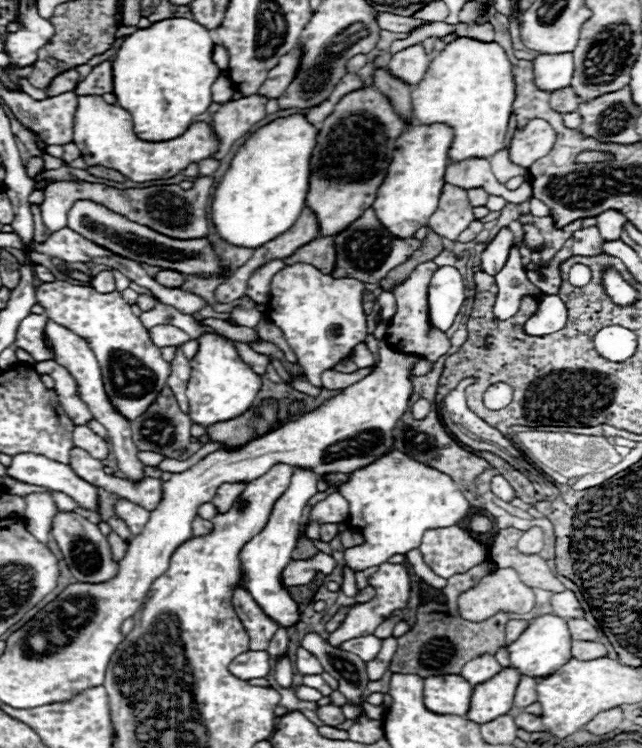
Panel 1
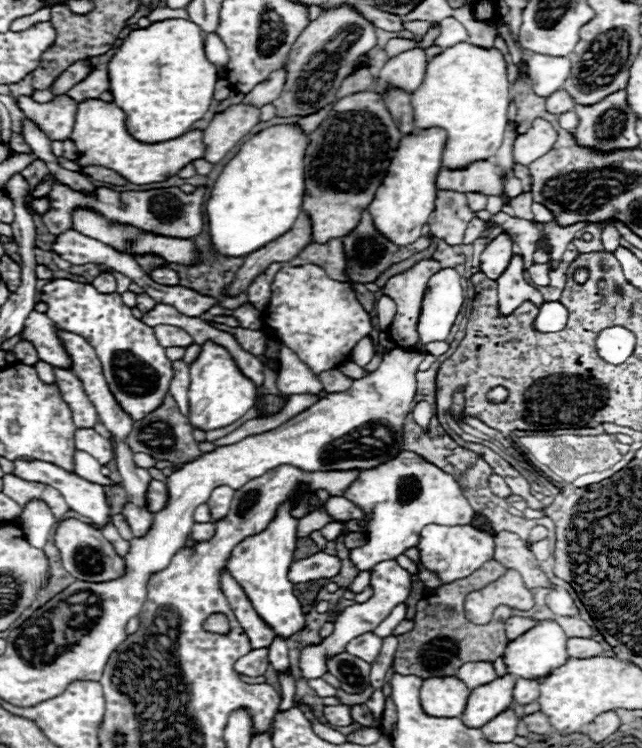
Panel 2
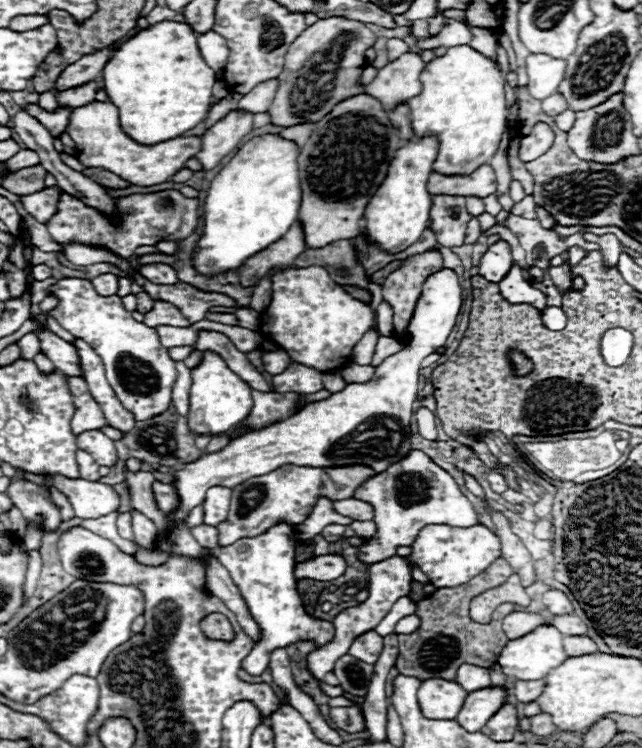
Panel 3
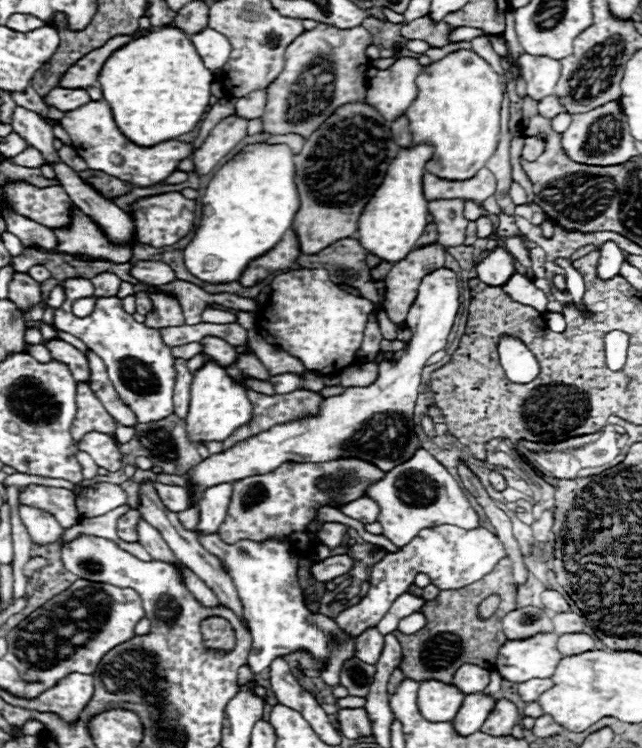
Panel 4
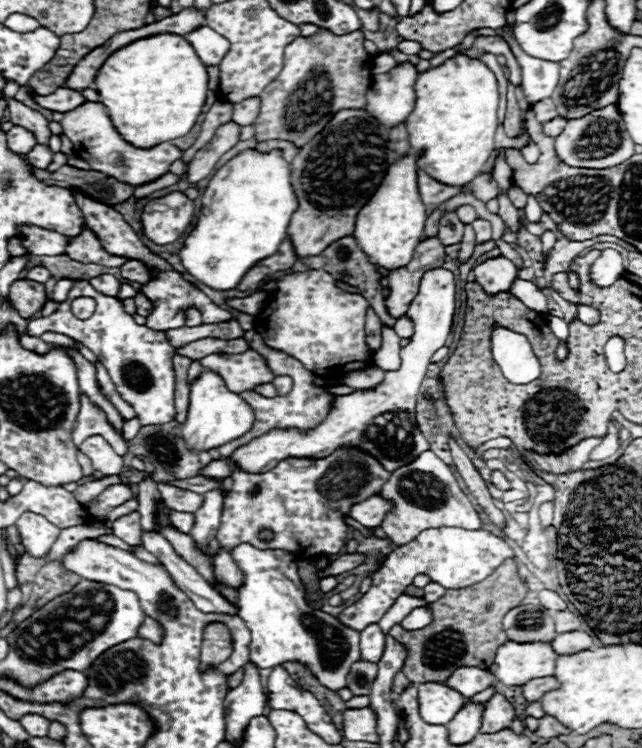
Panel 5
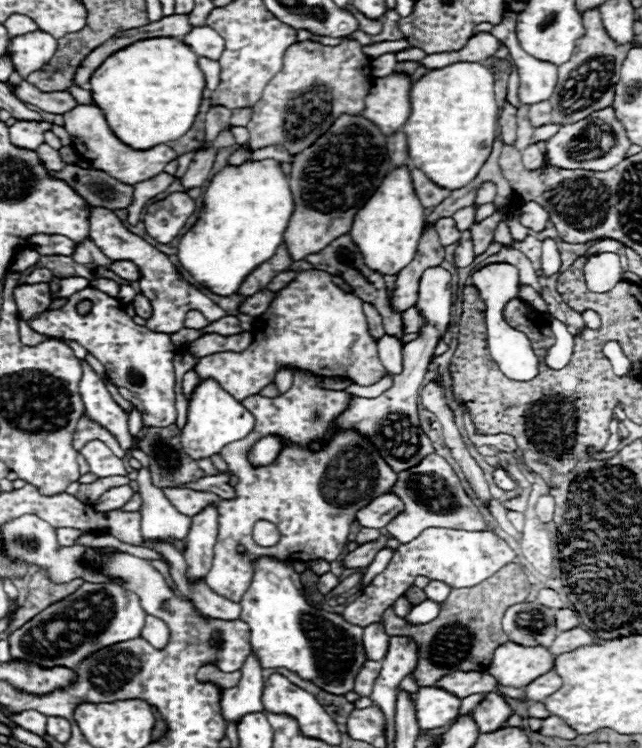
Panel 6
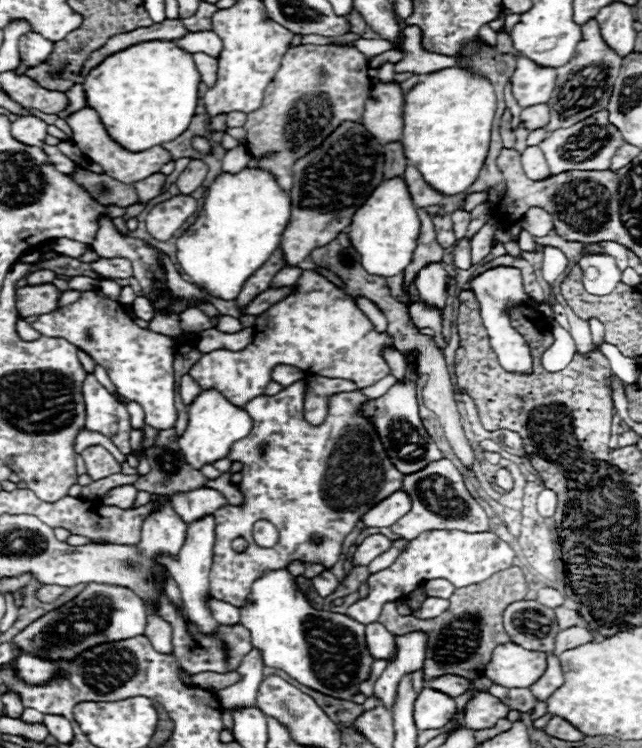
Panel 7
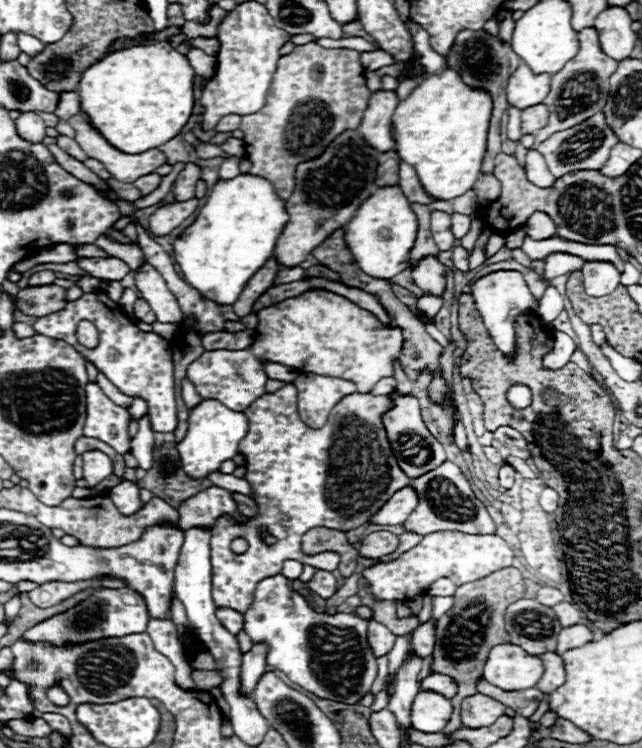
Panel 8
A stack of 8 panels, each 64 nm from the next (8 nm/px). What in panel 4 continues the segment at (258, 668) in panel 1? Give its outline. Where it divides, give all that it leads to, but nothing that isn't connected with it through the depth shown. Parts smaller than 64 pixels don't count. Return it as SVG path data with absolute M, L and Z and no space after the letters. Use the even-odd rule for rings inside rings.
M196 532L200 544L220 558L230 572L252 634L252 650L248 656L248 668L260 674L270 666L276 656L286 656L294 650L306 648L314 658L330 660L330 666L320 674L328 686L340 684L342 662L354 656L354 640L346 640L338 624L322 614L312 614L302 602L302 588L298 586L298 558L288 540L240 540L236 544L224 544L218 534Z

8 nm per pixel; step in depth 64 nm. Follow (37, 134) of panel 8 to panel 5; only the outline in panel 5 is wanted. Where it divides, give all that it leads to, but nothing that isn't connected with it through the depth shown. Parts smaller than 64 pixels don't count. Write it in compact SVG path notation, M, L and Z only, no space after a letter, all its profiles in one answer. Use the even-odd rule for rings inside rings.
M14 126L6 134L6 144L8 144L8 150L12 150L14 154L24 154L24 152L30 152L36 146L36 138L28 130Z

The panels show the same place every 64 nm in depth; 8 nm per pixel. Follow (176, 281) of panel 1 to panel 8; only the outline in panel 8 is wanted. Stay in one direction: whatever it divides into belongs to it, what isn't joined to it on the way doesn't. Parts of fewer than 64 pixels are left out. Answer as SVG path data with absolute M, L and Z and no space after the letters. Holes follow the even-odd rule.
M78 258L78 264L100 280L122 280L130 272L130 266L120 258Z

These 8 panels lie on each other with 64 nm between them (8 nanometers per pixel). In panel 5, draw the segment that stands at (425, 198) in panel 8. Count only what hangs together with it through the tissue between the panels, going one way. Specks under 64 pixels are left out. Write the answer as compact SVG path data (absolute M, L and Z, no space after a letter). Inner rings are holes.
M420 172L418 174L418 190L420 190L422 202L426 206L438 206L438 204L450 200L452 196L456 196L460 192L460 186L442 184L442 182L434 180L432 176L428 176L426 172Z

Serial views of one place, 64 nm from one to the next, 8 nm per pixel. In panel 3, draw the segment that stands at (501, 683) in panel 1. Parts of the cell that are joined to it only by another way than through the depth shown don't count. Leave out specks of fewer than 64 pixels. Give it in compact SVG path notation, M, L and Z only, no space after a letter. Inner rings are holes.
M504 686L480 688L480 692L472 692L466 696L464 708L460 710L460 716L456 716L456 720L464 730L478 732L504 704L506 704Z

